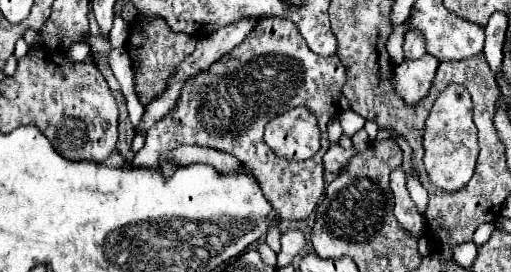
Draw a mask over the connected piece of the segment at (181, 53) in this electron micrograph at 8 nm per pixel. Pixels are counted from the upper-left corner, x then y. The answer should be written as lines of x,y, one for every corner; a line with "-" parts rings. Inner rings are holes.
160,18
146,24
144,32
148,34
148,40
146,40
144,48
140,50
140,62
134,66
134,84
136,84
136,92
142,100
142,104
146,106
150,102
150,98
162,94
162,90
166,86
166,78
186,60
186,56
190,56
190,52
194,52
196,38
190,34
172,32
170,26

